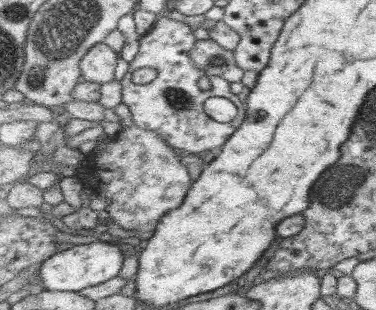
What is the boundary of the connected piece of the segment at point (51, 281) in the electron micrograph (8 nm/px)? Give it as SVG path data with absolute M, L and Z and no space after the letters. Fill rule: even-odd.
M93 242L76 245L70 249L60 251L56 256L45 260L37 273L38 279L44 284L46 290L70 291L80 293L83 290L119 277L126 262L125 252L120 245L114 242Z

